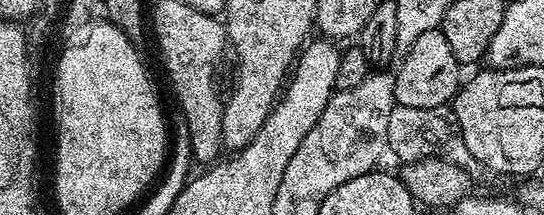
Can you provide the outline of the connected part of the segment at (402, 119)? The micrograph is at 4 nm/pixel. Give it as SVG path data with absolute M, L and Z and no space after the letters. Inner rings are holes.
M402 104L394 106L391 110L391 118L387 118L388 151L394 152L405 164L413 164L416 160L423 158L439 158L443 162L451 162L451 166L457 166L467 173L480 173L482 171L481 163L475 158L475 154L471 154L471 150L467 150L467 142L463 142L463 134L460 128L448 115L445 117L443 113L444 111L435 108L416 108Z

